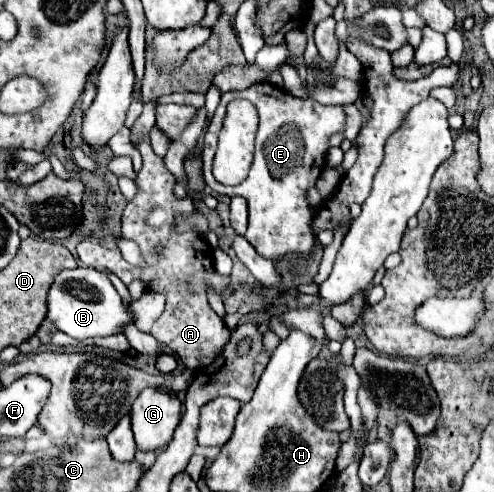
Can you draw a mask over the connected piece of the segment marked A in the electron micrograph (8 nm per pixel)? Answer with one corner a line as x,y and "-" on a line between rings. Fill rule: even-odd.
143,136
135,148
143,156
143,168
137,172
135,186
137,194
125,206
121,218
121,238
137,242
145,266
133,266
123,260
119,250
109,250
90,241
83,241
77,246
79,260
89,268
107,268
115,272
125,284
131,280
141,280
147,292
159,292
167,298
163,314
151,328
151,334
169,346
175,354
181,356
187,368
205,368
231,338
231,330
225,322
213,312
207,300
207,290
215,290
219,296
229,288
231,278
221,276
213,266
211,246
201,240
195,230
175,232
177,216
191,216
195,212
191,198
177,198
173,192
175,176
165,168
163,158
159,158
149,142
149,136
-
93,252
93,256
91,256

